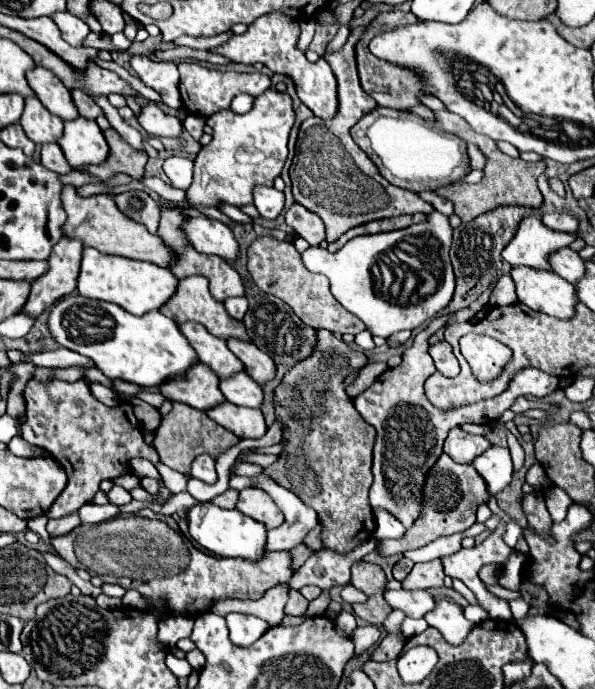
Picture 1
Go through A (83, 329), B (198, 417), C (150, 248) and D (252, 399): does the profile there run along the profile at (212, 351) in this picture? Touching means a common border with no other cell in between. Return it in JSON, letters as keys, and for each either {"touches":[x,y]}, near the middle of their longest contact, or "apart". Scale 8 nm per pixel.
{"A":{"touches":[190,342]},"B":"apart","C":"apart","D":{"touches":[232,376]}}

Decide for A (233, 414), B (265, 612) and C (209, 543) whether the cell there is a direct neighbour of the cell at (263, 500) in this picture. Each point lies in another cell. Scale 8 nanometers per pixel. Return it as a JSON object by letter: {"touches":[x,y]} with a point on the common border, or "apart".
{"A":"apart","B":"apart","C":{"touches":[252,518]}}

